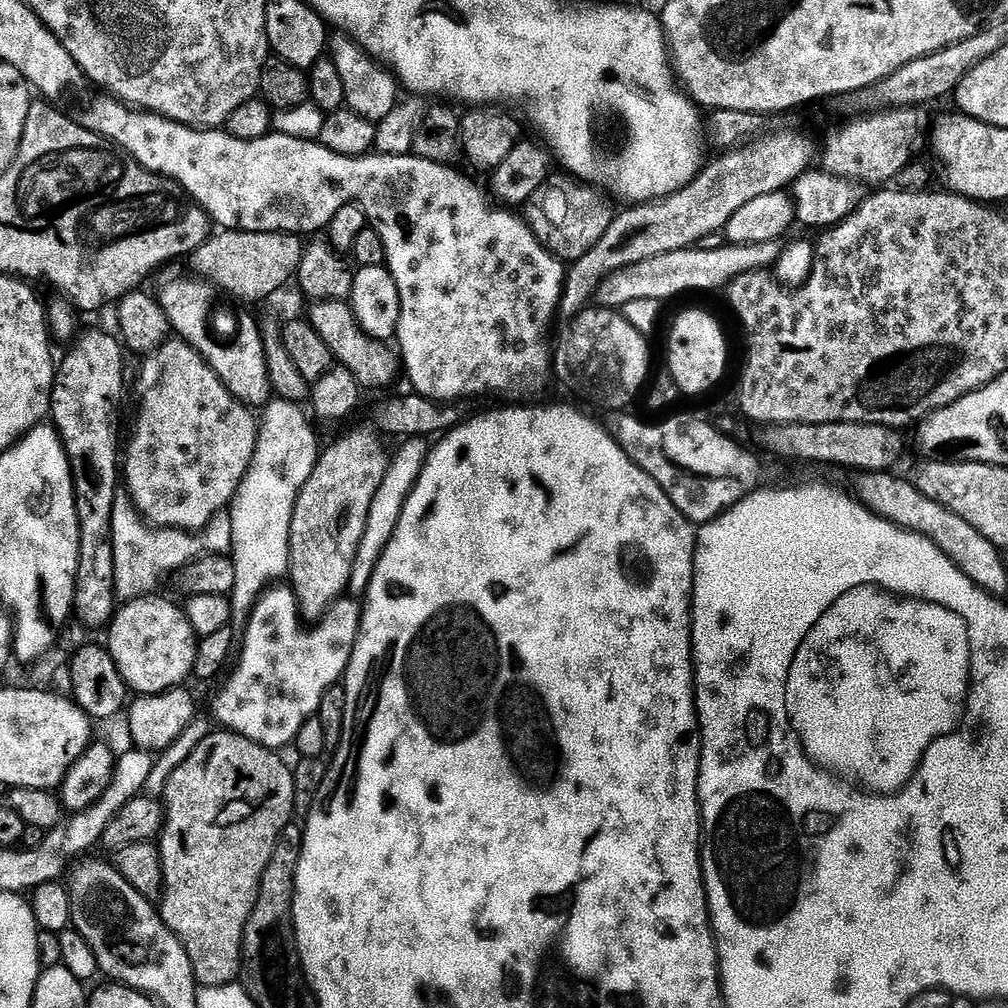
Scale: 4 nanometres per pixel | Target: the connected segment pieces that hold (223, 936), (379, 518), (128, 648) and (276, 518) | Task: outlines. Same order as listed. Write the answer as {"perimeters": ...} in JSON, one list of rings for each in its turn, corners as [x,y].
{"perimeters":[[[[215,731],[210,733],[184,761],[179,761],[176,764],[176,769],[170,774],[167,783],[164,785],[162,803],[166,809],[166,815],[164,831],[158,837],[162,870],[164,871],[164,895],[159,901],[158,911],[160,917],[164,920],[165,926],[180,939],[180,945],[186,950],[188,960],[192,964],[192,973],[196,975],[197,985],[206,988],[221,988],[227,984],[237,983],[241,979],[246,922],[256,905],[256,899],[260,893],[262,874],[266,874],[266,866],[270,866],[270,854],[274,854],[274,846],[278,842],[282,830],[286,830],[286,826],[293,823],[296,810],[292,768],[289,765],[284,765],[276,757],[279,755],[273,749],[263,748],[261,744],[255,744],[254,741],[247,740],[245,736],[239,736],[237,732]]],[[[420,440],[409,441],[396,454],[391,457],[386,474],[382,478],[382,486],[378,486],[378,494],[374,494],[374,502],[370,506],[370,518],[366,518],[366,530],[362,534],[362,542],[358,546],[358,554],[354,558],[352,567],[353,589],[367,589],[369,579],[374,574],[376,563],[380,555],[386,550],[394,530],[398,526],[398,518],[404,509],[404,503],[408,501],[408,495],[414,490],[414,486],[420,477],[420,471],[424,469],[430,451],[429,445],[424,445]]],[[[151,594],[143,599],[127,601],[112,618],[112,623],[107,629],[108,641],[106,647],[114,658],[118,670],[122,674],[124,683],[128,685],[133,693],[153,696],[159,692],[168,692],[172,688],[181,687],[187,676],[193,675],[192,667],[196,657],[196,645],[198,637],[190,626],[188,616],[183,607],[178,603],[171,604],[163,600],[159,594]]],[[[279,398],[273,399],[263,409],[265,412],[264,416],[262,412],[256,457],[252,460],[248,475],[240,484],[240,491],[230,505],[233,522],[230,559],[237,570],[237,581],[230,593],[231,627],[236,630],[247,628],[252,608],[266,589],[287,577],[290,572],[288,563],[294,506],[322,451],[321,445],[316,445],[313,421],[304,417],[302,409],[304,408],[299,403]]]]}

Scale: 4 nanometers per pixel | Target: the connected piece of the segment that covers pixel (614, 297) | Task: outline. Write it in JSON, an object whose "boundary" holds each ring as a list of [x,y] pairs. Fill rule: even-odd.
{"boundary":[[[777,241],[747,245],[725,244],[718,248],[691,247],[656,258],[638,262],[634,266],[616,271],[600,284],[594,300],[599,307],[621,309],[632,301],[654,299],[659,302],[666,298],[694,290],[718,290],[727,287],[729,281],[742,273],[759,271],[763,266],[775,265],[782,251]]]}

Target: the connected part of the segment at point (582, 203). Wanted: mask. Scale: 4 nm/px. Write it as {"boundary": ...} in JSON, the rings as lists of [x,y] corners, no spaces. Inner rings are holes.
{"boundary":[[[573,184],[568,190],[566,204],[569,208],[565,222],[545,222],[544,210],[540,206],[530,204],[525,207],[524,217],[531,226],[535,236],[565,263],[573,264],[578,258],[585,257],[601,240],[606,230],[613,224],[616,210],[604,200],[605,195],[589,184]]]}

